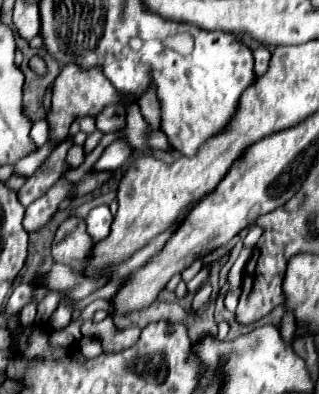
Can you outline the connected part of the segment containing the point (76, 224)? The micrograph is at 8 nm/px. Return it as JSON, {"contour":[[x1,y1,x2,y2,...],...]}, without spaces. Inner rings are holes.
{"contour":[[68,217,56,231,52,243,52,257,56,263,64,263,66,267,80,273,84,265,84,255,92,249,92,245,94,241,86,233,84,219]]}

